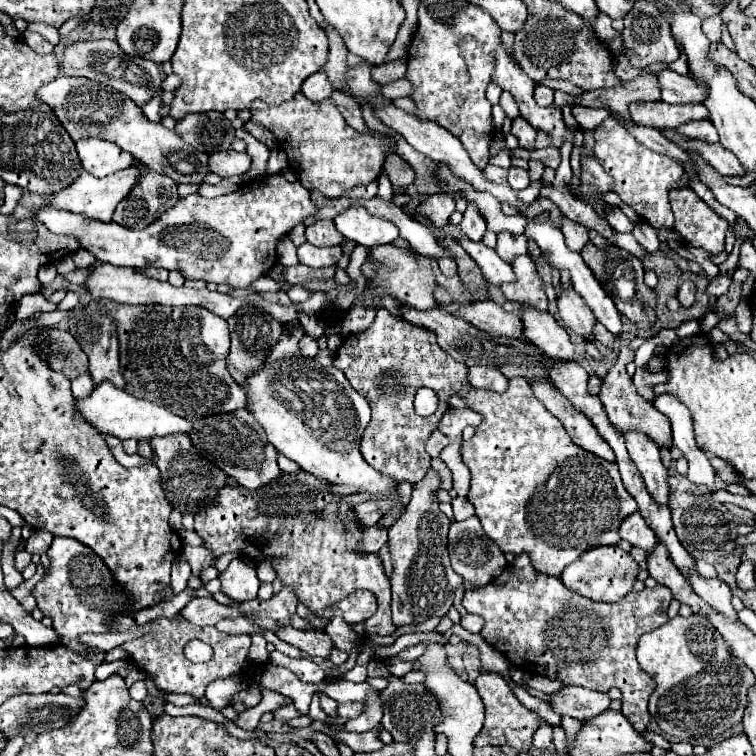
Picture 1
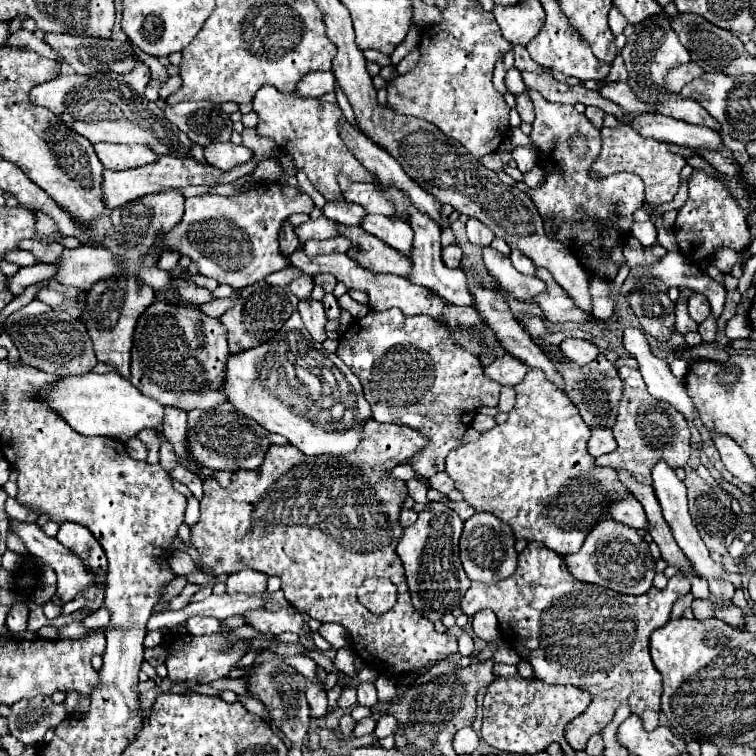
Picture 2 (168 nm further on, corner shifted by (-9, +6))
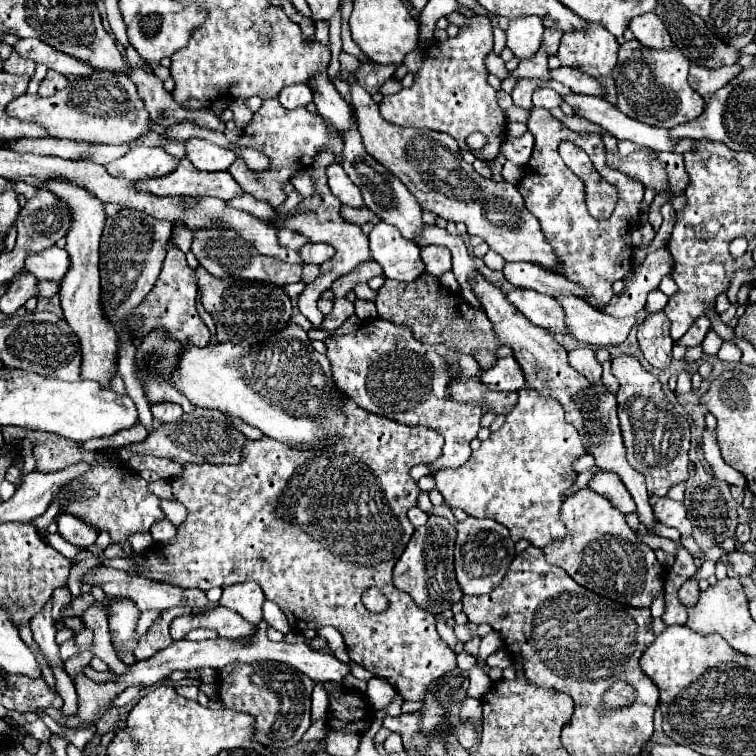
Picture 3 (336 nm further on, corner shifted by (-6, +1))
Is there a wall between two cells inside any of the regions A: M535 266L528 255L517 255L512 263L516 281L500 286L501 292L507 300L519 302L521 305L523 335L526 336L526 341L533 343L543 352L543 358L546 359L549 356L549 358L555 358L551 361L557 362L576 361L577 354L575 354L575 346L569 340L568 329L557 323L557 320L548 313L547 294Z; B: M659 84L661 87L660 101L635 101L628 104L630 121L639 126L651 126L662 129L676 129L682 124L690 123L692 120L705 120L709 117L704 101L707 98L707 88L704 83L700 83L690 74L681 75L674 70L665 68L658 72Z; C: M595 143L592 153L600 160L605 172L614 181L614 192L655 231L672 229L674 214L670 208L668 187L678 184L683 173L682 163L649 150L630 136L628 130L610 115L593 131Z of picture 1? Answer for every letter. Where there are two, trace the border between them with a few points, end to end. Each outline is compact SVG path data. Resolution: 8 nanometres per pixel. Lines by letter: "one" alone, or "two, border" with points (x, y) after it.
A: two, border (521, 305), (530, 305), (547, 312)
B: two, border (660, 101), (662, 100), (667, 103), (703, 104)
C: one

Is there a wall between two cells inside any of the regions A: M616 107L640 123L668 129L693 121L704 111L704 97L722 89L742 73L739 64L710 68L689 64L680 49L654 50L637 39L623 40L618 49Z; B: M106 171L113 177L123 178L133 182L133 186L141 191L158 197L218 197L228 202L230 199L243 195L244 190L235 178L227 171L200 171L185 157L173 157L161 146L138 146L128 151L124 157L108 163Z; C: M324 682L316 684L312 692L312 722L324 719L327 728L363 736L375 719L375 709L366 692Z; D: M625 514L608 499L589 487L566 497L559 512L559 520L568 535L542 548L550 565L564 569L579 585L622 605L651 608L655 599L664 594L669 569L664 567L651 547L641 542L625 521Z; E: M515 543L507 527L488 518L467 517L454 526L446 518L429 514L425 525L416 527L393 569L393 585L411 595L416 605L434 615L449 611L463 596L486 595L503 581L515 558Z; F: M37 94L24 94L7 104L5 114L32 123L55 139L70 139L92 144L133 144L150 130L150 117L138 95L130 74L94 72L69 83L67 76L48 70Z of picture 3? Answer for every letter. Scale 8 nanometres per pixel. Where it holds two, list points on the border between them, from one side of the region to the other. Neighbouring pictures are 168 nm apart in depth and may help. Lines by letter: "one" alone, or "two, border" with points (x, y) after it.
A: two, border (690, 64), (687, 81), (703, 97)
B: two, border (181, 159), (169, 174), (133, 182)
C: two, border (322, 684), (322, 688), (328, 697), (326, 719)
D: one
E: two, border (454, 526), (453, 569), (457, 586), (464, 595)
F: two, border (69, 84), (48, 96), (36, 94)

